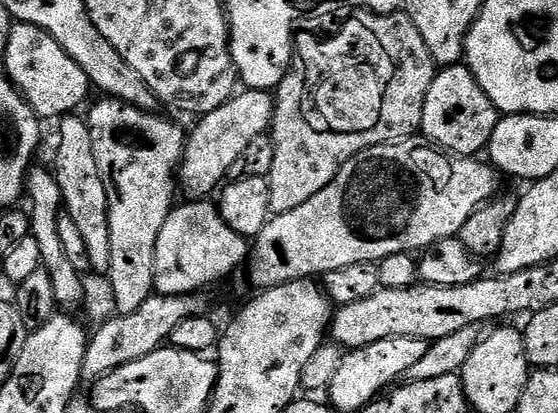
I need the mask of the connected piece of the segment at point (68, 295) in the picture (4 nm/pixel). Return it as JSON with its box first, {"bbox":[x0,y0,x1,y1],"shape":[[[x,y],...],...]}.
{"bbox":[27,166,84,306],"shape":[[[40,166],[34,167],[29,173],[29,179],[27,181],[27,200],[29,196],[28,207],[31,209],[29,212],[29,221],[31,222],[31,234],[35,238],[35,242],[39,242],[39,254],[41,255],[41,266],[47,270],[47,274],[51,274],[51,287],[55,289],[55,298],[57,299],[58,305],[65,306],[65,304],[81,304],[84,301],[84,282],[82,280],[83,274],[79,270],[75,270],[75,266],[71,266],[71,258],[67,258],[67,253],[63,250],[63,242],[59,239],[59,218],[63,214],[63,201],[61,198],[61,187],[57,181],[56,175],[52,171],[49,172],[45,168],[40,168]]]}

